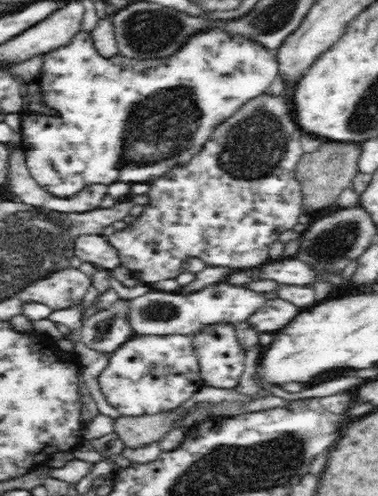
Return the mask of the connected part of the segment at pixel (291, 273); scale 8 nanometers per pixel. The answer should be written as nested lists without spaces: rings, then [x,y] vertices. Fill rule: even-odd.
[[[281,260],[281,262],[269,262],[257,267],[257,270],[248,270],[247,274],[251,276],[251,280],[271,280],[271,282],[279,282],[279,284],[311,284],[313,280],[313,272],[311,268],[307,268],[307,264],[303,264],[301,260]]]

